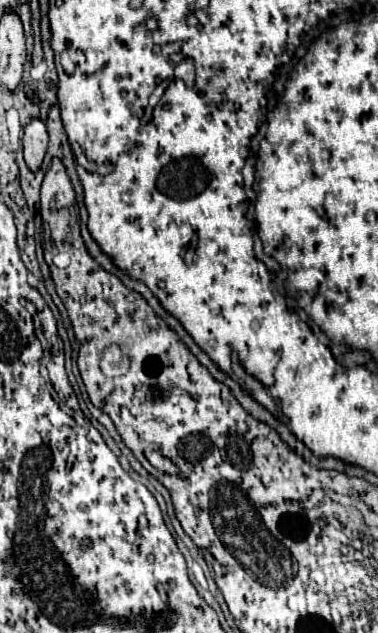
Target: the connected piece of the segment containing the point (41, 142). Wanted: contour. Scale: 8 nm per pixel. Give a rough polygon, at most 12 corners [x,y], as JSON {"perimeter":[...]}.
{"perimeter":[[40,118],[24,126],[24,160],[38,170],[48,132]]}

